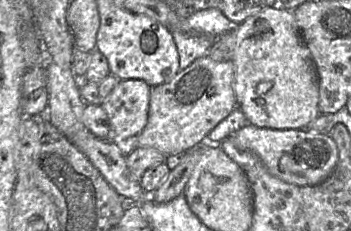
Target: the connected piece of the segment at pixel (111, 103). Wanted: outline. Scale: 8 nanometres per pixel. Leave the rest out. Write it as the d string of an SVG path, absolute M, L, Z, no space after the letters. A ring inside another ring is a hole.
M120 80L100 105L109 121L108 140L124 155L137 146L147 124L151 89L143 80Z

